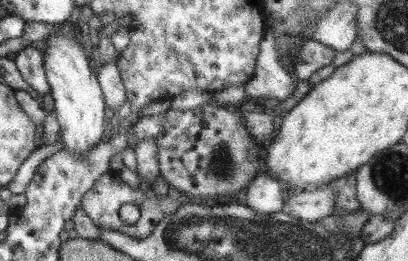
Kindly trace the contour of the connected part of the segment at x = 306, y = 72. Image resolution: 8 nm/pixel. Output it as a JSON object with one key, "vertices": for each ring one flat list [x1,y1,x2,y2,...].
{"vertices":[[304,39,305,44,301,46,294,58,293,72,299,81,305,81,311,77,316,70,331,64,335,51,323,43,314,41,313,39]]}

